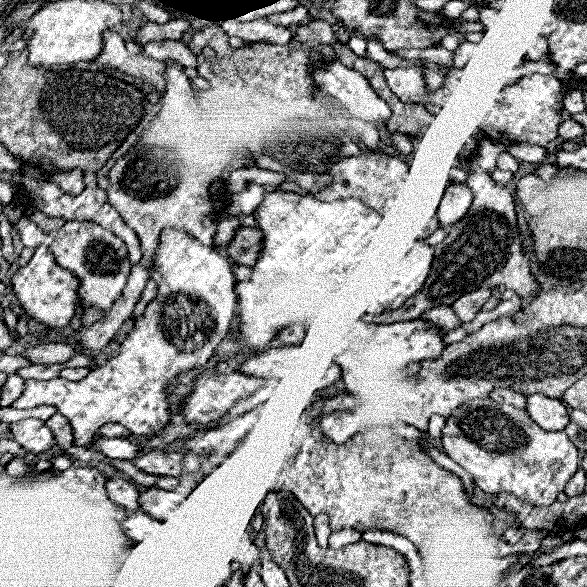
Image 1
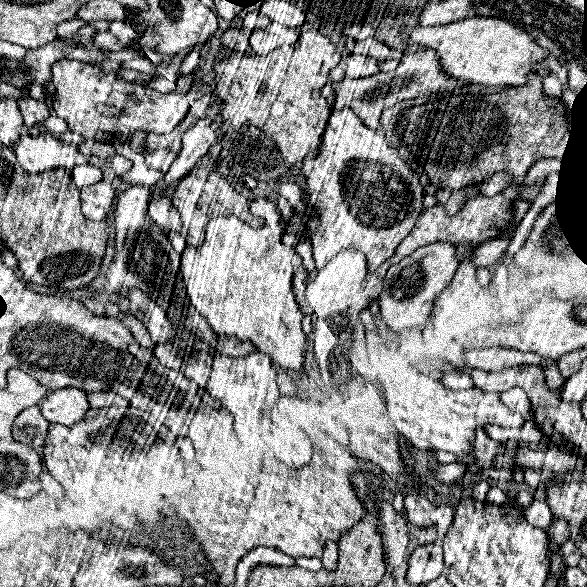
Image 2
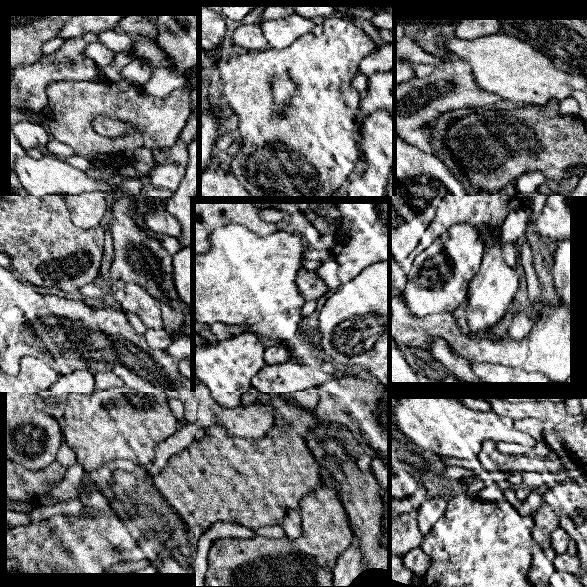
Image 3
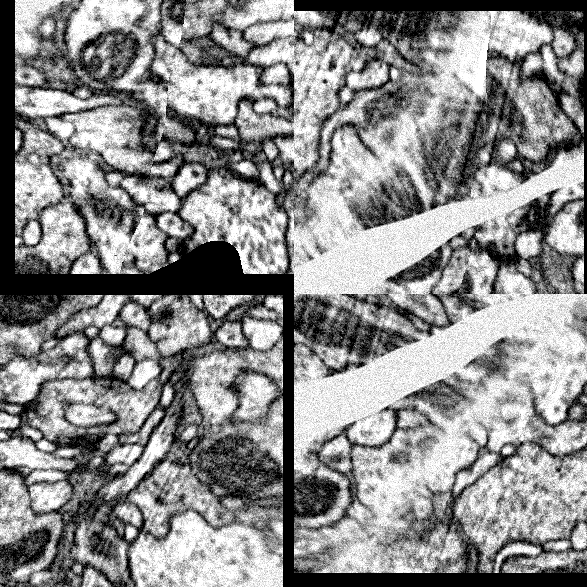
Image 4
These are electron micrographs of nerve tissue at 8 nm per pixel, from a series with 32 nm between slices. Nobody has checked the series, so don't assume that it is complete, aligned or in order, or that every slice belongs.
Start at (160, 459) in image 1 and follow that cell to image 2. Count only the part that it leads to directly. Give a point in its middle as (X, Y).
(420, 512)

